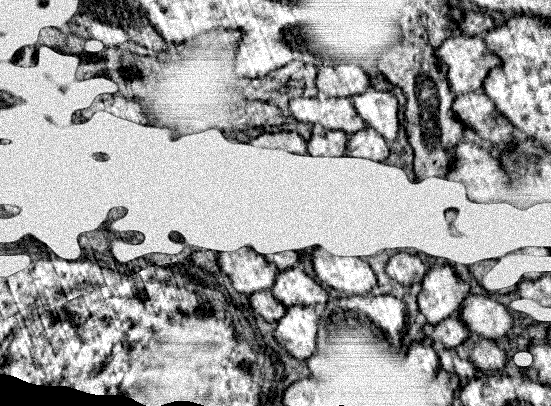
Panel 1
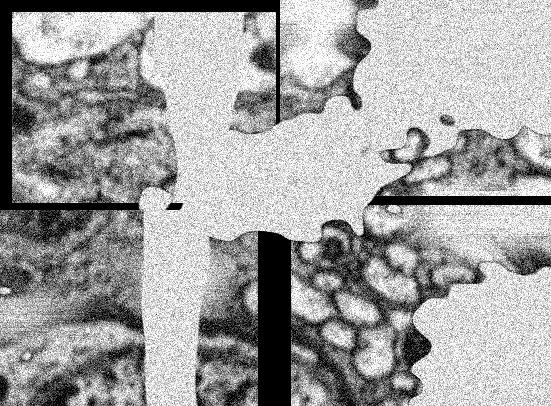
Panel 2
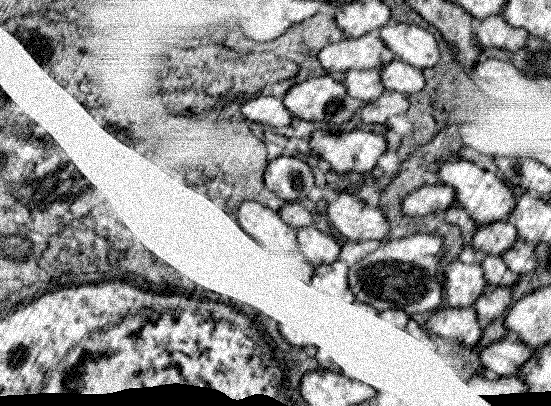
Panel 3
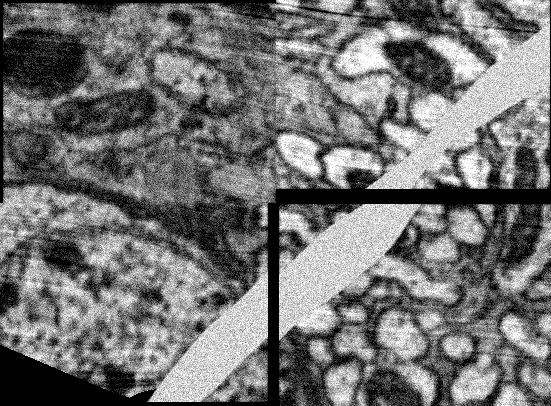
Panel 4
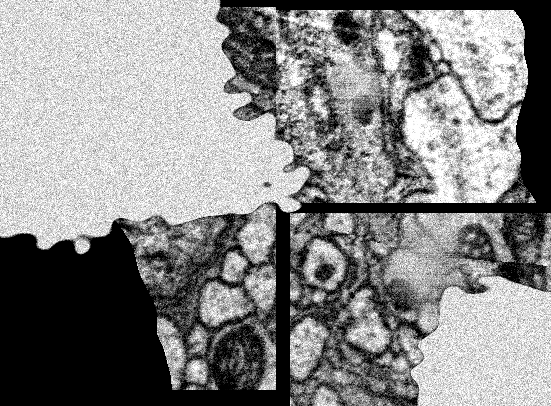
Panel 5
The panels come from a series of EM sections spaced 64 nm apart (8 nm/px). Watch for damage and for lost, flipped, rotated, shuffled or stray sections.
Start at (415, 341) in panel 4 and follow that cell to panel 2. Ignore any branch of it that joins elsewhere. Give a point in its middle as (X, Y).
(395, 287)

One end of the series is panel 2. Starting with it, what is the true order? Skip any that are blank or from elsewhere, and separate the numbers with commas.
2, 3, 5, 1, 4

